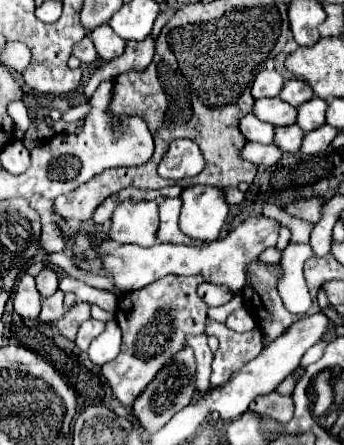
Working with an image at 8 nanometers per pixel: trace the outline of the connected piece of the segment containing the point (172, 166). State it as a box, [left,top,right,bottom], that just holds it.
[158,139,204,179]

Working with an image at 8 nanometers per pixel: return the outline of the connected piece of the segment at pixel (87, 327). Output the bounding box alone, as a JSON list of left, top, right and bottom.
[76,319,104,351]

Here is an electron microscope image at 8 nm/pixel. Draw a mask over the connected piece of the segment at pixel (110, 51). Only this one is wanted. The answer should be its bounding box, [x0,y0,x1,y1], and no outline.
[90,25,126,61]

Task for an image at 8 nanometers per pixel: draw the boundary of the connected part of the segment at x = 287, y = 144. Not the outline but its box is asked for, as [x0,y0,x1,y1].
[274,125,306,153]

